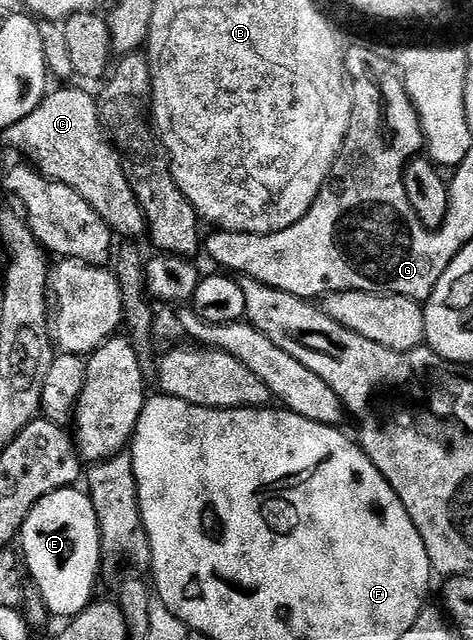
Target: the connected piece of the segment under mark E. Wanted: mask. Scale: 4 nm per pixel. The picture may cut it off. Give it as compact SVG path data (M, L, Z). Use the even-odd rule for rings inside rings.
M76 486L65 487L61 491L43 497L31 509L31 513L21 526L19 536L20 554L23 556L23 566L31 580L32 586L41 595L50 616L65 615L72 617L78 615L84 607L94 602L93 586L97 583L97 570L102 570L101 562L101 534L97 524L97 514L93 502L88 494Z

